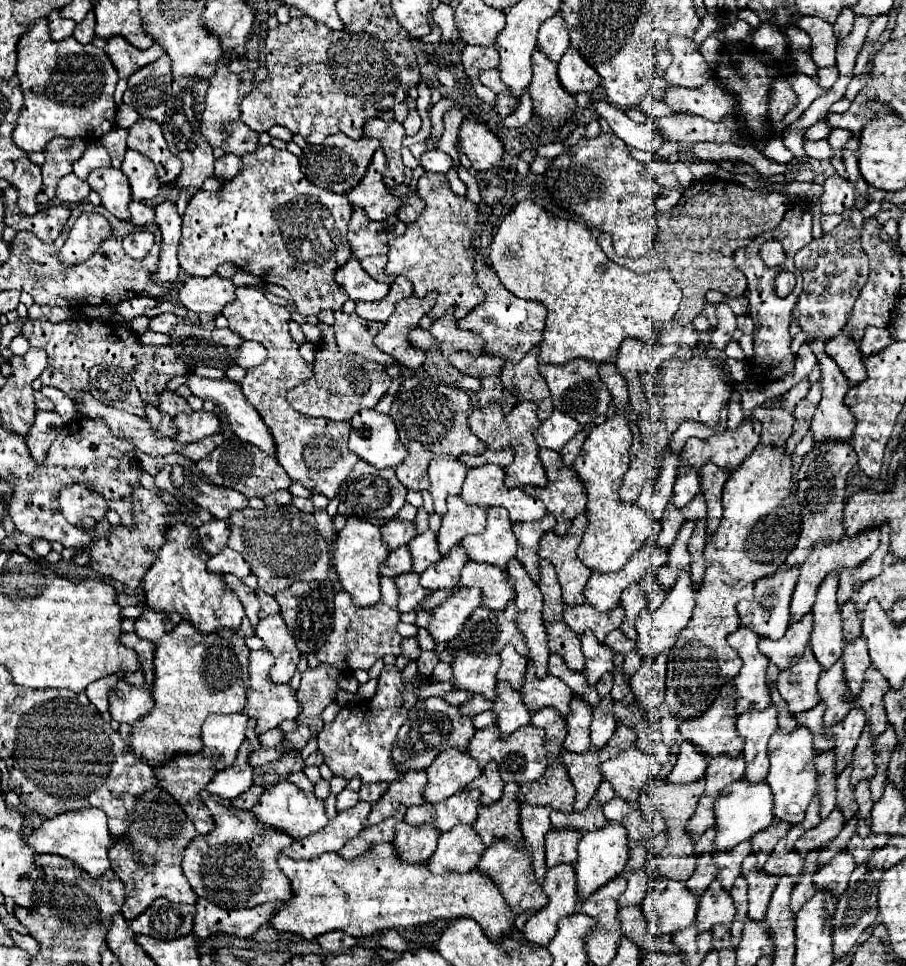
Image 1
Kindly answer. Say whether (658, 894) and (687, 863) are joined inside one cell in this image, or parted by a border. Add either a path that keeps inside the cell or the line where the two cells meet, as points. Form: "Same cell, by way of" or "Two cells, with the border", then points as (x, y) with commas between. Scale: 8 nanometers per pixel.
Two cells, with the border (656, 876), (663, 876), (666, 878), (685, 881)

